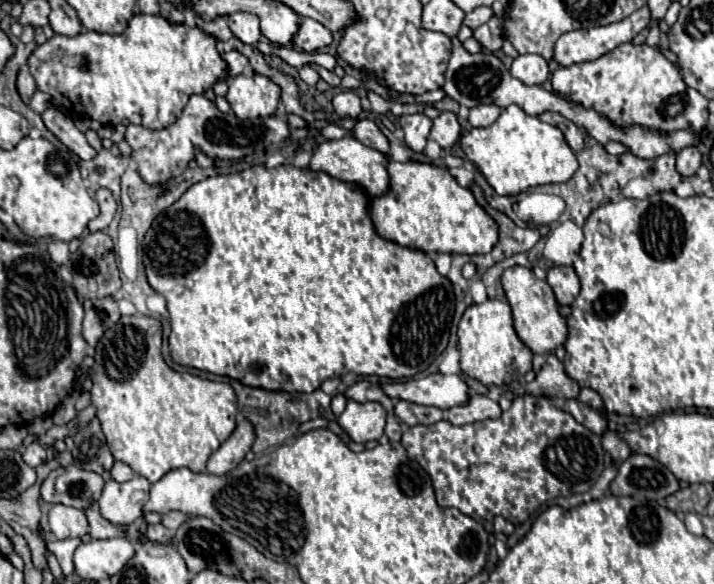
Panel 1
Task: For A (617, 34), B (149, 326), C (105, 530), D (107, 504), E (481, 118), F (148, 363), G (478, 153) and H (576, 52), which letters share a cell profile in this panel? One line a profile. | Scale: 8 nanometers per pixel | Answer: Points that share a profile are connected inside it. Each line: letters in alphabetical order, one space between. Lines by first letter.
A H
B F
C
D
E
G

